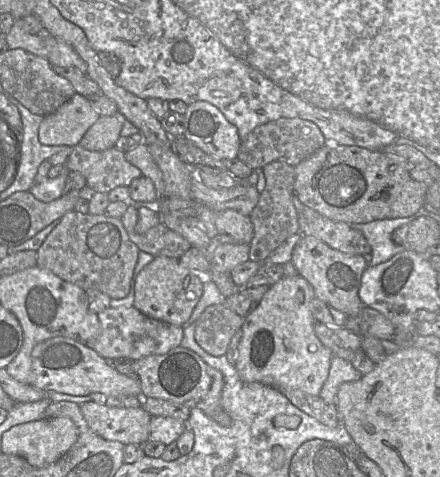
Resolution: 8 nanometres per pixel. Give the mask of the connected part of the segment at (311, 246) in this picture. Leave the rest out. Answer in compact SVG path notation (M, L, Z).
M302 235L292 251L291 263L313 287L315 297L347 316L356 316L364 307L359 297L361 278L368 267L363 255L347 254L331 248L321 239Z

